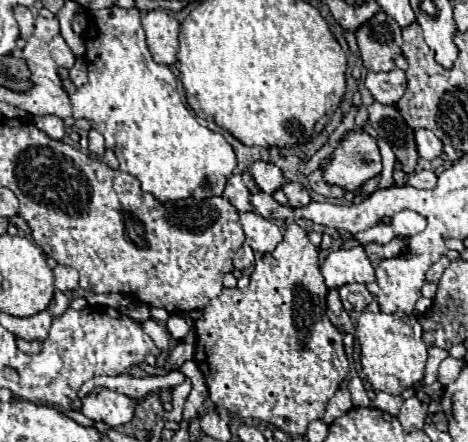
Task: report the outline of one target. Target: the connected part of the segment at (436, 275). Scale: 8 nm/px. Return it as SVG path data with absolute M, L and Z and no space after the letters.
M442 255L428 271L426 271L426 281L430 281L430 283L438 283L440 281L440 277L442 277L442 273L444 273L444 269L450 265L450 261L448 261L448 257L446 255Z

